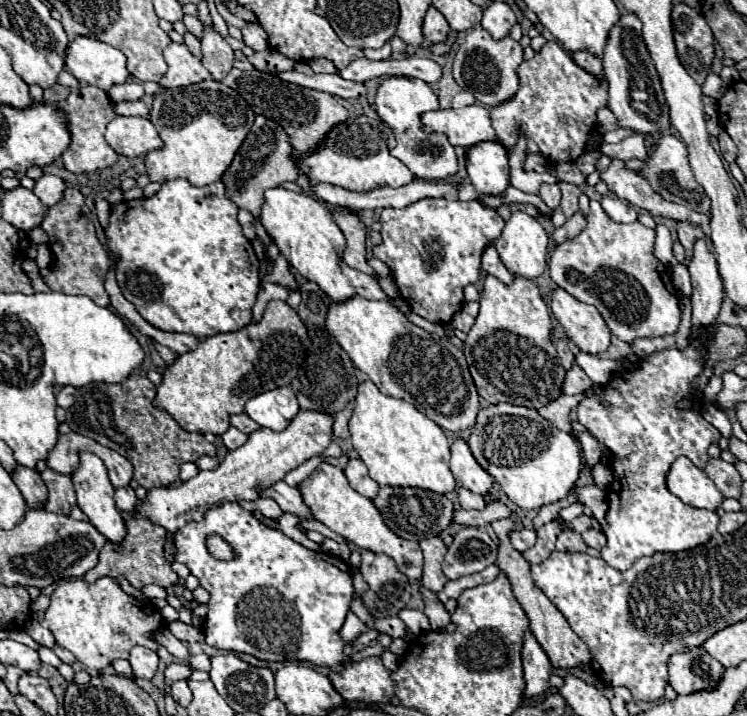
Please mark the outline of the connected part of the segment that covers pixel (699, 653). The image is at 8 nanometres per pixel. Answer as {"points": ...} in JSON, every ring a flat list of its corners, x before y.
{"points":[[703,647,677,653,669,659,669,685,677,695,711,691,719,685,725,667,709,657]]}

